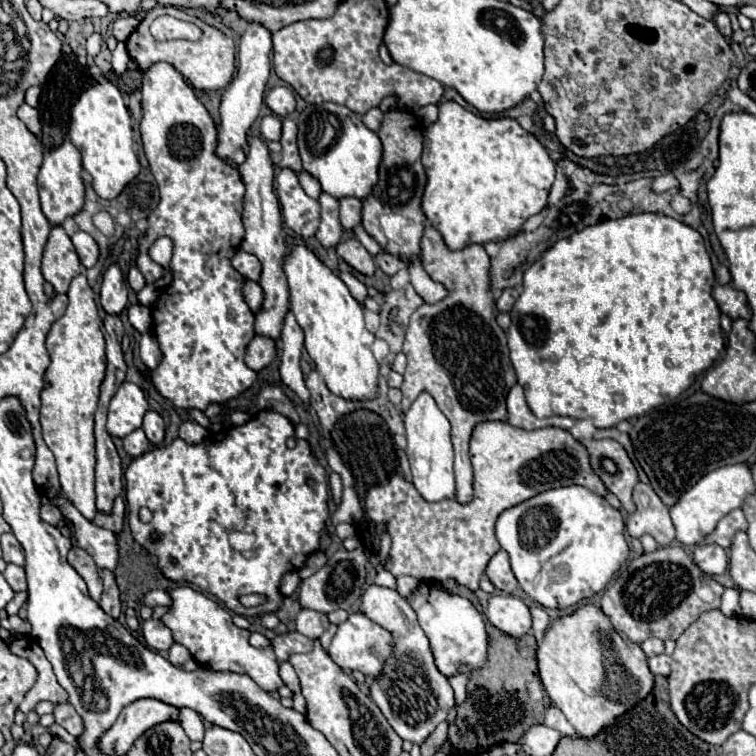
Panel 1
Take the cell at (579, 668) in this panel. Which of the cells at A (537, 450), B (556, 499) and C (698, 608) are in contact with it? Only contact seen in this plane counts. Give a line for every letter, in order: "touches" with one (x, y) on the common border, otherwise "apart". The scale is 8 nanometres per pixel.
A: apart
B: touches (579, 604)
C: touches (613, 625)

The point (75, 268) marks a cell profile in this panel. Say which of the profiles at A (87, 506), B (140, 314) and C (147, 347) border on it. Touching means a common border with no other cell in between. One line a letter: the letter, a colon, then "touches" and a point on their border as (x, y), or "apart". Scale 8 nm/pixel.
A: touches (72, 279)
B: apart
C: apart

